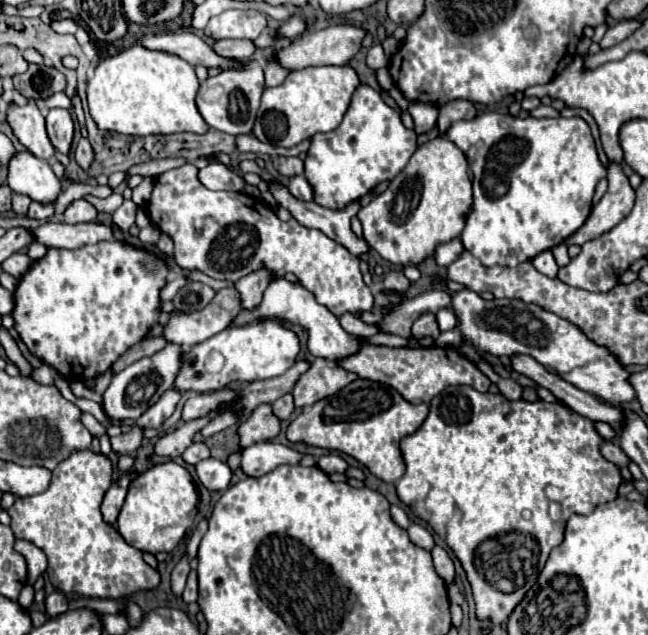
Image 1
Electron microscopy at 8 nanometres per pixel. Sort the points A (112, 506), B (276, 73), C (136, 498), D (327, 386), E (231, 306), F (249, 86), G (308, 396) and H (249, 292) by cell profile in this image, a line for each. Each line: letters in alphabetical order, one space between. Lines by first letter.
A
B
C
D G
E
F
H

